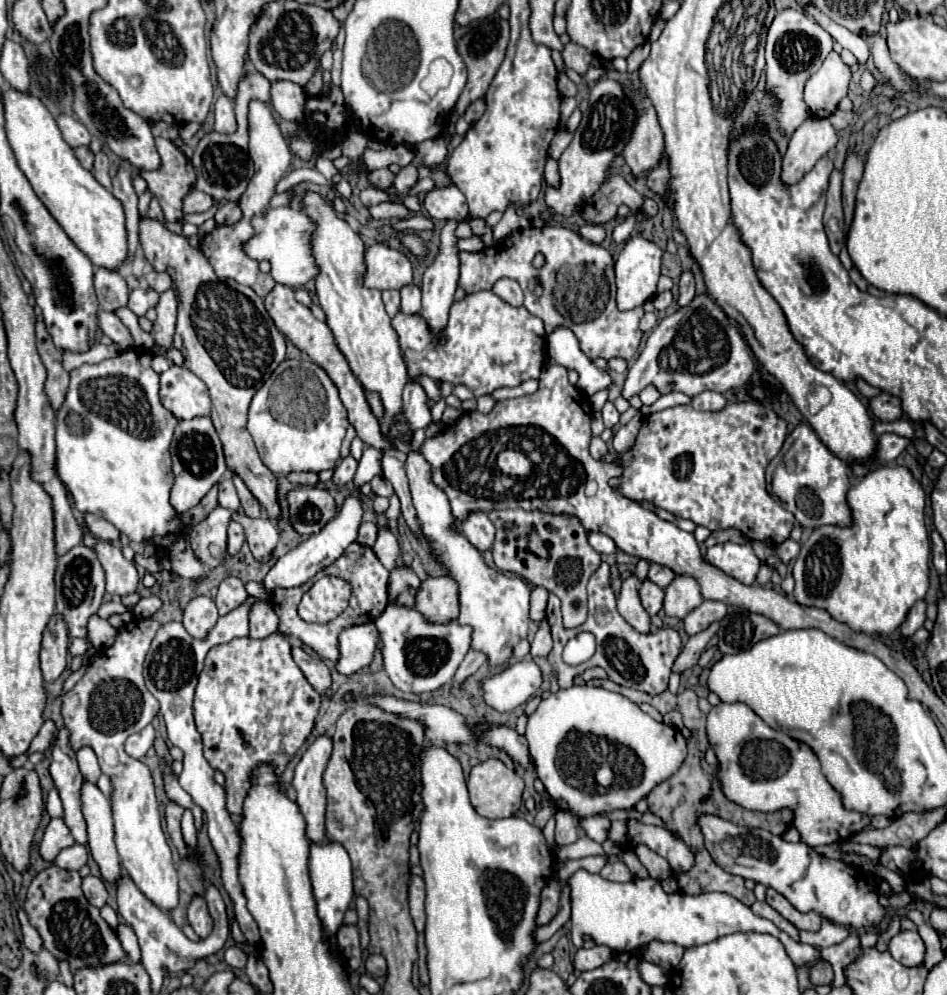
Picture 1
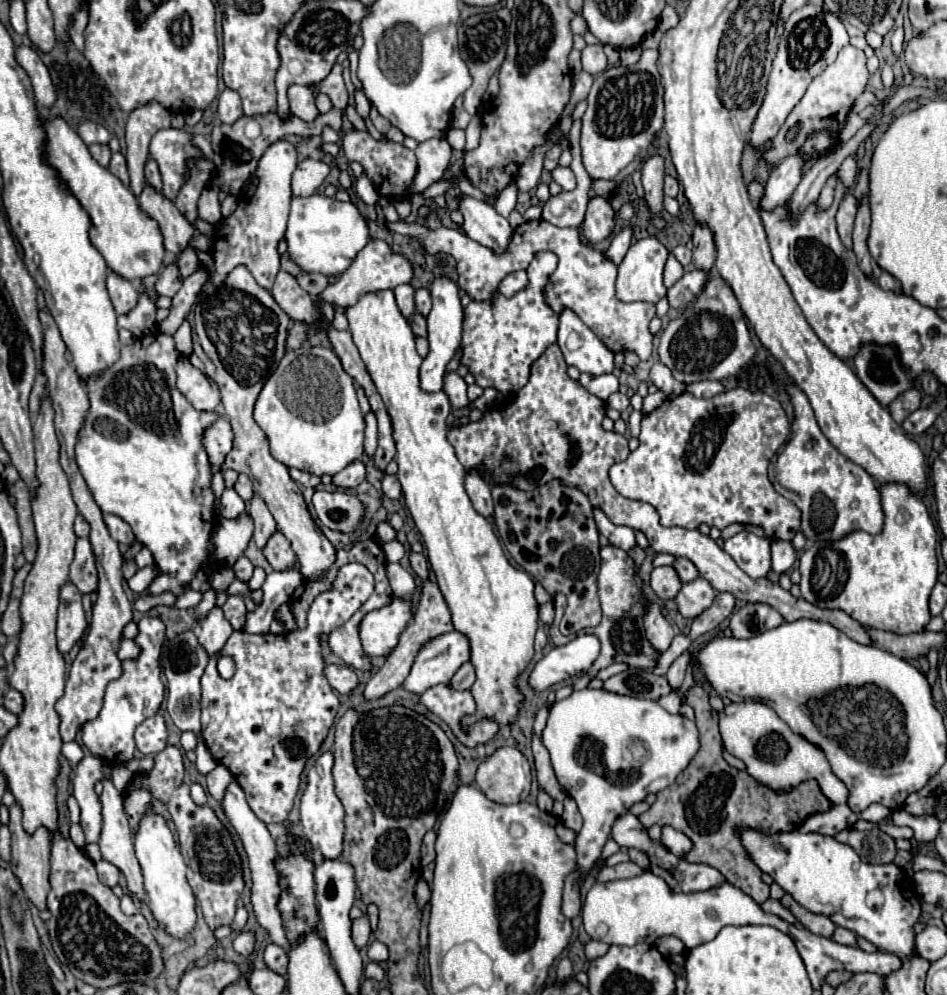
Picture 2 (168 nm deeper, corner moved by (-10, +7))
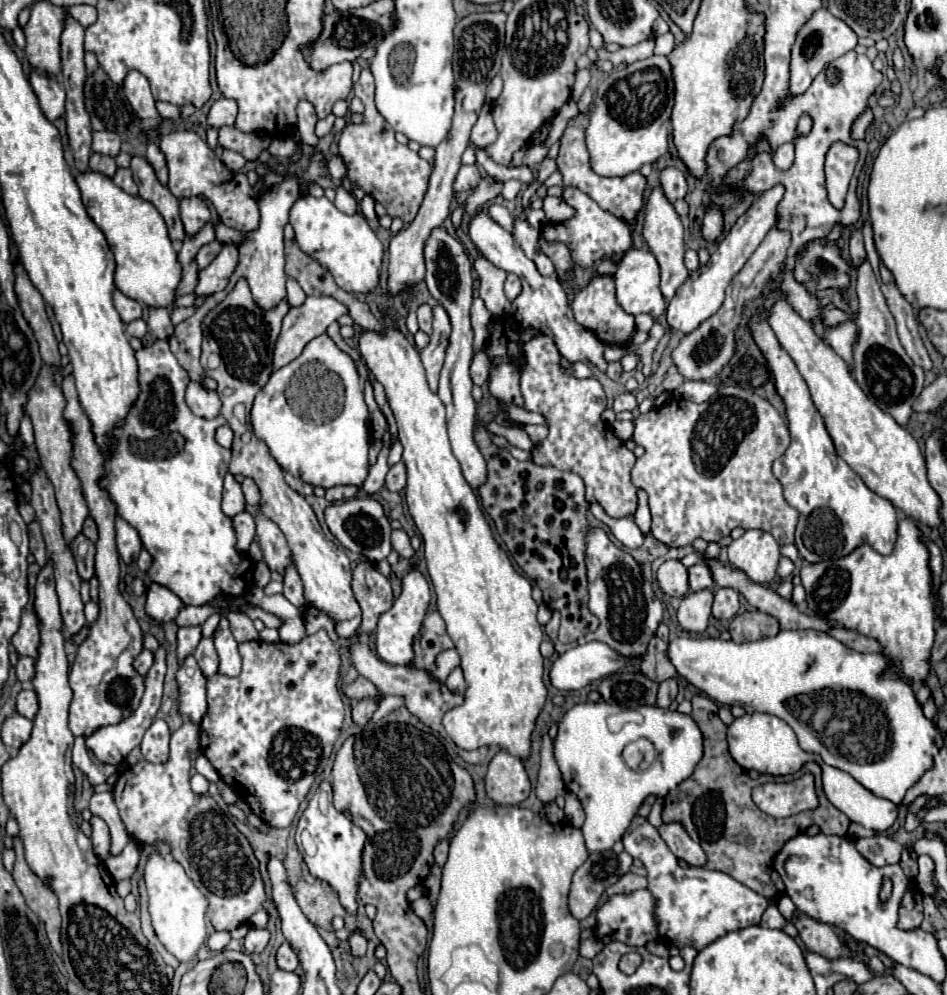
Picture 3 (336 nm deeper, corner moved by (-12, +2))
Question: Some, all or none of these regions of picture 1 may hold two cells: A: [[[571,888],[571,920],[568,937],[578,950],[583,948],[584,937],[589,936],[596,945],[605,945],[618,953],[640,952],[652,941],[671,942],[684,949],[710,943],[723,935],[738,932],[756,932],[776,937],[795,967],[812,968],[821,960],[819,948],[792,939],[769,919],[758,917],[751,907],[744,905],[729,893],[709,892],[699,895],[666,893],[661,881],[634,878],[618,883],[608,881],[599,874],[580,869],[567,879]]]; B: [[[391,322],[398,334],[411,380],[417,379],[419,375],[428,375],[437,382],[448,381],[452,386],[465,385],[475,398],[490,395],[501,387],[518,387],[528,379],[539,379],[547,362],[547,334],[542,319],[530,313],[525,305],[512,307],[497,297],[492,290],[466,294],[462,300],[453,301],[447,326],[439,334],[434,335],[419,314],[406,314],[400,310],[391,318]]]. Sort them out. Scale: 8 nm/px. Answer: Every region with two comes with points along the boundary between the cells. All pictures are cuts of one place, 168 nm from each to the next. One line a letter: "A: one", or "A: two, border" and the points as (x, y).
A: one
B: one

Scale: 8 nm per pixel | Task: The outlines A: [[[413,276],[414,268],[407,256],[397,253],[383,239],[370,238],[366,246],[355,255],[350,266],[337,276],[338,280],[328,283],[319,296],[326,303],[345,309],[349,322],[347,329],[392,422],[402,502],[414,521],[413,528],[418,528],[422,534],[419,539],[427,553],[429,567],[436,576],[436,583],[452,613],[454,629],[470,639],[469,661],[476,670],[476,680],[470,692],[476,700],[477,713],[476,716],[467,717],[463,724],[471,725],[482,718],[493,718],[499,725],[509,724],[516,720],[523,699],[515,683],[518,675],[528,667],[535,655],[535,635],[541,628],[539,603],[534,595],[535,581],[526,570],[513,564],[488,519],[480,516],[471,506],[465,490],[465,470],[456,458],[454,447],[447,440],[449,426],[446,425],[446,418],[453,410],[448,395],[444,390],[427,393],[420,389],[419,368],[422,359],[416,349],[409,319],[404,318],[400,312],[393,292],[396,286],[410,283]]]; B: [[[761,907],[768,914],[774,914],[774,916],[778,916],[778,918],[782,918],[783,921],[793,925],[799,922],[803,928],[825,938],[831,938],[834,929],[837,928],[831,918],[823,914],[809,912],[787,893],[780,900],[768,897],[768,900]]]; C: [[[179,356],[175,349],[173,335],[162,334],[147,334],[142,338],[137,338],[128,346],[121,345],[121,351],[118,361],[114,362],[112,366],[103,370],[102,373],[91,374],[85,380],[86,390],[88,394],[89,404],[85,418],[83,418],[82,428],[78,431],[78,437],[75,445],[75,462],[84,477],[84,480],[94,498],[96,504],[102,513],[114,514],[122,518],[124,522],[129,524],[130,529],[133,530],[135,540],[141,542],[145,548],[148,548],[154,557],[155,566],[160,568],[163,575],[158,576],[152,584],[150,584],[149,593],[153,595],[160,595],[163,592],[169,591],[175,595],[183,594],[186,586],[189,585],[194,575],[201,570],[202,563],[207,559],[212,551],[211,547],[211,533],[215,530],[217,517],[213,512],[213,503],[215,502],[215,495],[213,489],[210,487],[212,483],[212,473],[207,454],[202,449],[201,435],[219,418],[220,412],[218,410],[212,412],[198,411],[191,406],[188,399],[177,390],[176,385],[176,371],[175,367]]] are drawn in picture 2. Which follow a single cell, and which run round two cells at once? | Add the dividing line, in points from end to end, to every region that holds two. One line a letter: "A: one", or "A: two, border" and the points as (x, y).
A: two, border (392, 289), (378, 289), (364, 293), (345, 309)
B: two, border (780, 900), (789, 911), (797, 921)
C: one

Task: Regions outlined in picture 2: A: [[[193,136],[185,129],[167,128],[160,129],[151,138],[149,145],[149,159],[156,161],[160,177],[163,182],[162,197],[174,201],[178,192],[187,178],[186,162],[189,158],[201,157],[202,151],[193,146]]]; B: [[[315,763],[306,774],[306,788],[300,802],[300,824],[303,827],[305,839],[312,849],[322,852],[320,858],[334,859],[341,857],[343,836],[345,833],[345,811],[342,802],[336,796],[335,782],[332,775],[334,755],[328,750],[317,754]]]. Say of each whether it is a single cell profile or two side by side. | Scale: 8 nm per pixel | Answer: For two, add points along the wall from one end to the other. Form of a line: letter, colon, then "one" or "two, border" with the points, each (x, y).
A: one
B: one

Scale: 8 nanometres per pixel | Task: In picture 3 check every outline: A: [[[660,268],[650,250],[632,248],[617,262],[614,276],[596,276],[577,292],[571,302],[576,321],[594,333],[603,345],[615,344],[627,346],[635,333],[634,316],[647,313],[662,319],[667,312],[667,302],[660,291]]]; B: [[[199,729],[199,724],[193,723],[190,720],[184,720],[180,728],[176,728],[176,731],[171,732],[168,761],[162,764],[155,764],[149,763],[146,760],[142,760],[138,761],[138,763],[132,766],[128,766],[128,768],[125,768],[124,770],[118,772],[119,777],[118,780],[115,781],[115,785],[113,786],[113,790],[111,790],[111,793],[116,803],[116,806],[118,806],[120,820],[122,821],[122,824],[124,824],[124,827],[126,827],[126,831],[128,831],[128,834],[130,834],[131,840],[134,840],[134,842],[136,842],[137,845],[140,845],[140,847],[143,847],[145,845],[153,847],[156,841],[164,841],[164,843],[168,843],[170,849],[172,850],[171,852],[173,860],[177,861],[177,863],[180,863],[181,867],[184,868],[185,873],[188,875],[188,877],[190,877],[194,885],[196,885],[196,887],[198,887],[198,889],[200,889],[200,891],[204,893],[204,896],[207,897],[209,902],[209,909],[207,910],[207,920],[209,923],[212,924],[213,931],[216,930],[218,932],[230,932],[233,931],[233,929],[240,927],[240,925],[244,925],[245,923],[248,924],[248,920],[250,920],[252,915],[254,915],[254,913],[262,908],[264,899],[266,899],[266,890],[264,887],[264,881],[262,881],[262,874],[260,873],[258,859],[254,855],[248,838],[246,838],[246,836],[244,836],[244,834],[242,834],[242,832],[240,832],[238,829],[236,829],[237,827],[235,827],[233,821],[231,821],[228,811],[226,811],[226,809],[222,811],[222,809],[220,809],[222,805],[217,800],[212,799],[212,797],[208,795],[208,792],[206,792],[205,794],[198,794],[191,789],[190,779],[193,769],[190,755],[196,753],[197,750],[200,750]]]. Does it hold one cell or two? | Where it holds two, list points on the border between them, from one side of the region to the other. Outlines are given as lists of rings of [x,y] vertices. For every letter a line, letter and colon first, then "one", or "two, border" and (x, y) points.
A: two, border (613, 276), (615, 299), (633, 316)
B: one

